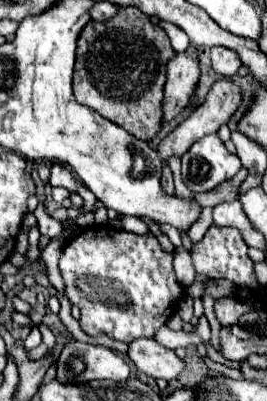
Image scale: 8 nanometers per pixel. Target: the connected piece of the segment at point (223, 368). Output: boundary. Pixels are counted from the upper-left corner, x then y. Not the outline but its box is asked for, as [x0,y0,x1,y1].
[204,356,242,379]

